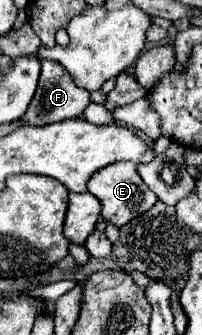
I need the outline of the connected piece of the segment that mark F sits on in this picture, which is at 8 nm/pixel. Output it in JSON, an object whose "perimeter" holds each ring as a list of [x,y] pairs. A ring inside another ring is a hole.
{"perimeter":[[[41,60],[39,86],[37,86],[37,92],[35,92],[35,96],[21,120],[31,126],[45,126],[45,124],[67,120],[67,118],[79,118],[83,114],[83,110],[89,106],[89,102],[91,102],[89,92],[85,88],[79,88],[71,80],[71,74],[59,62]]]}

